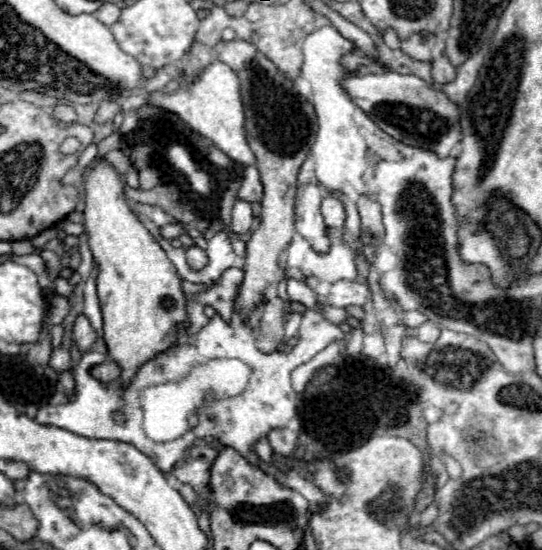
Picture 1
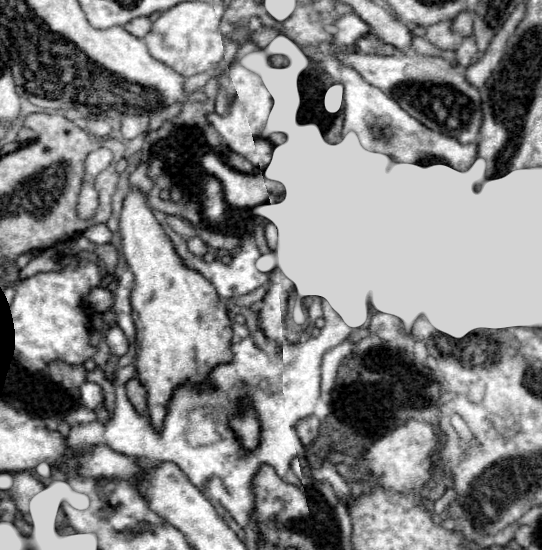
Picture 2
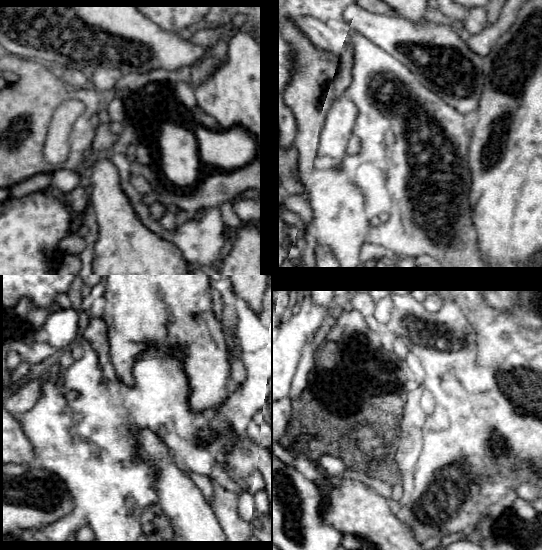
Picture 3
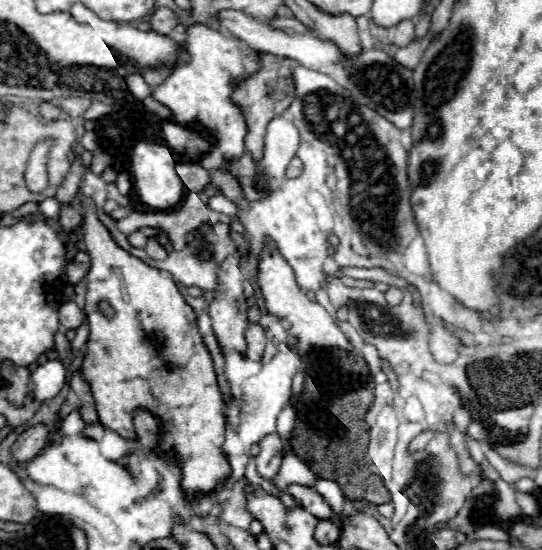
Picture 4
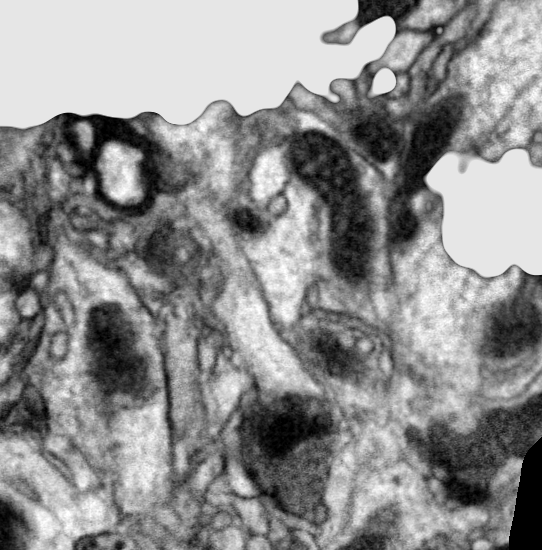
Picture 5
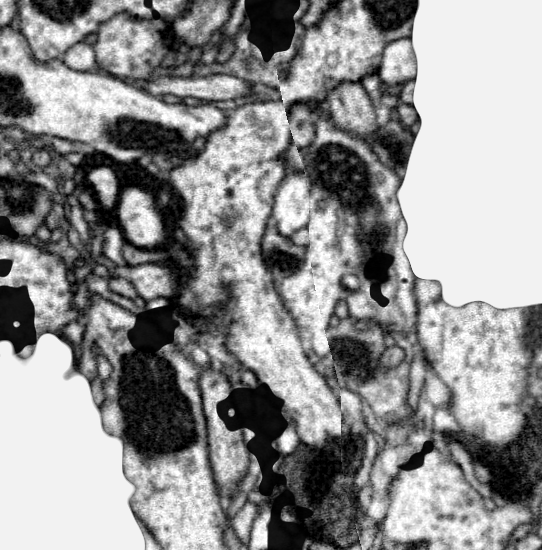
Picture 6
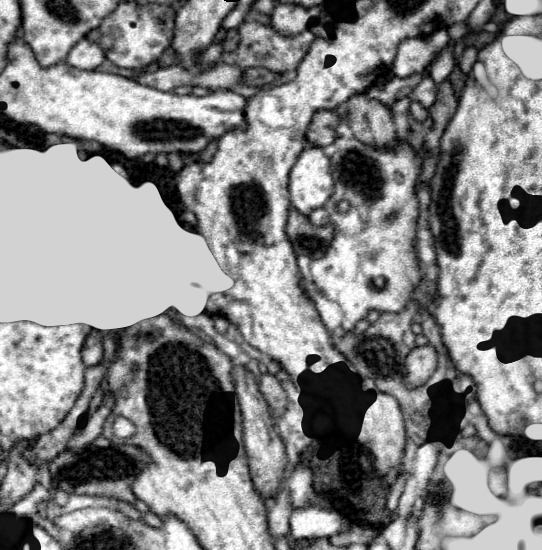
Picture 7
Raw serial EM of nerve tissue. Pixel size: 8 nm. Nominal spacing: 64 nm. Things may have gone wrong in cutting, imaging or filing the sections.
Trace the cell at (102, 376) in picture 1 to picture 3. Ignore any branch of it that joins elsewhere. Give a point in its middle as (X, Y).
(97, 335)

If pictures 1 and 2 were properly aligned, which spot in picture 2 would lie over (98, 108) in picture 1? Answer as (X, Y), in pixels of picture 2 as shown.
(130, 119)

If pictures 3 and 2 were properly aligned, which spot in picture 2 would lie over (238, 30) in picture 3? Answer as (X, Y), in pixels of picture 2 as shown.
(251, 41)

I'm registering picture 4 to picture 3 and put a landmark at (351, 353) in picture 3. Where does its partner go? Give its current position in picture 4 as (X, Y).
(318, 350)

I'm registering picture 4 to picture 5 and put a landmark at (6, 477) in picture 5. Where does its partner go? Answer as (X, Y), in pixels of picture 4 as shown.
(67, 488)

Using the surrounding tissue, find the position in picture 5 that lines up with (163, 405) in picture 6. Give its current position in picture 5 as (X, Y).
(126, 361)

